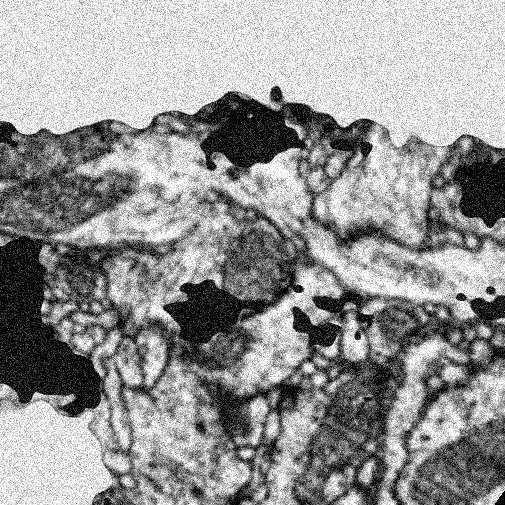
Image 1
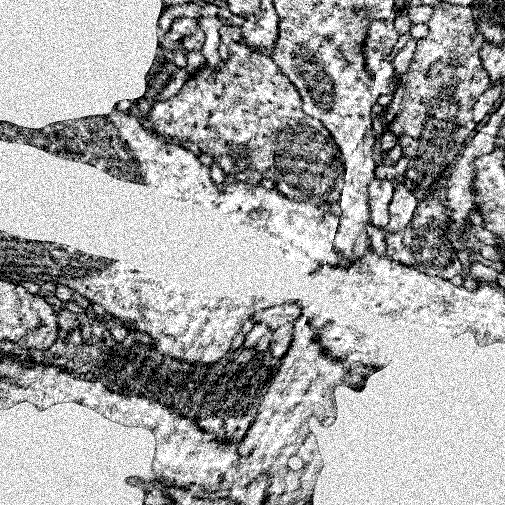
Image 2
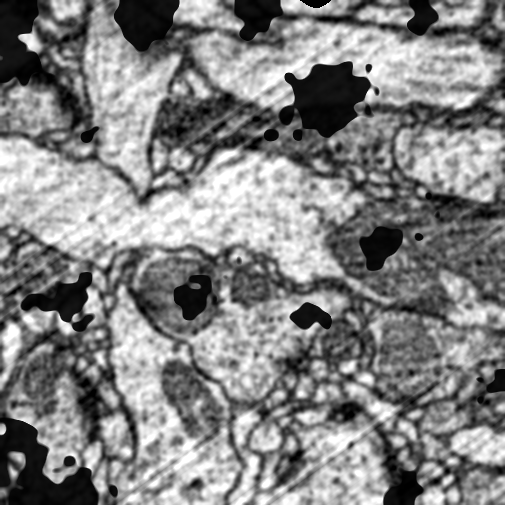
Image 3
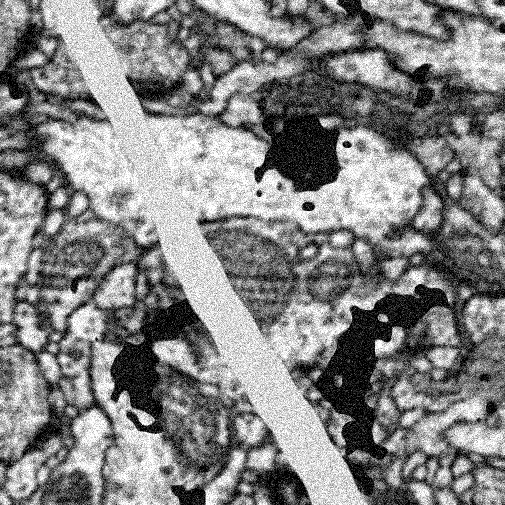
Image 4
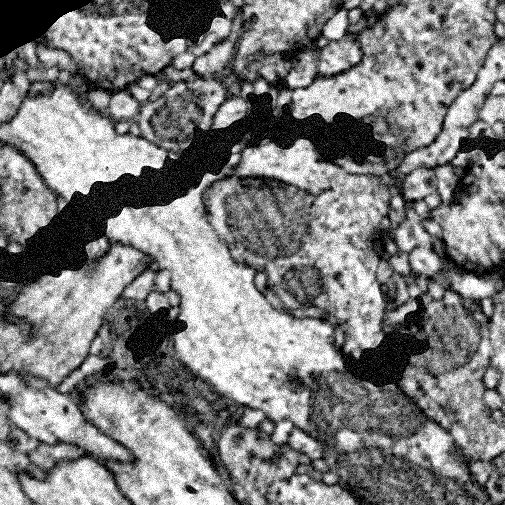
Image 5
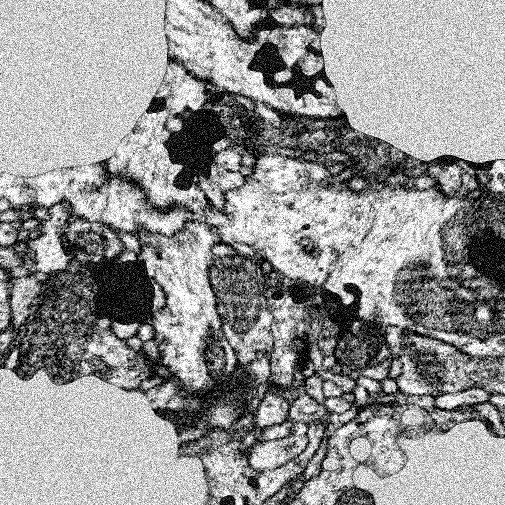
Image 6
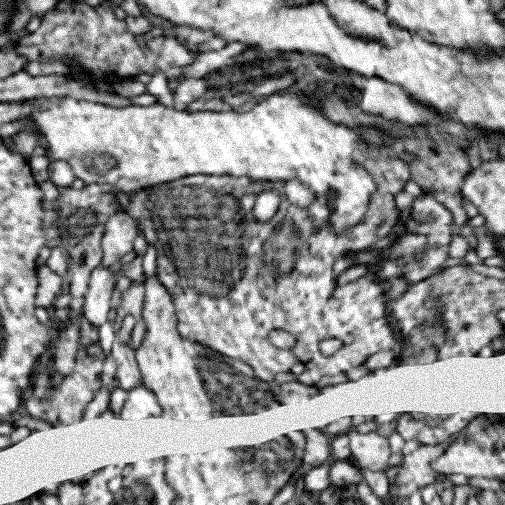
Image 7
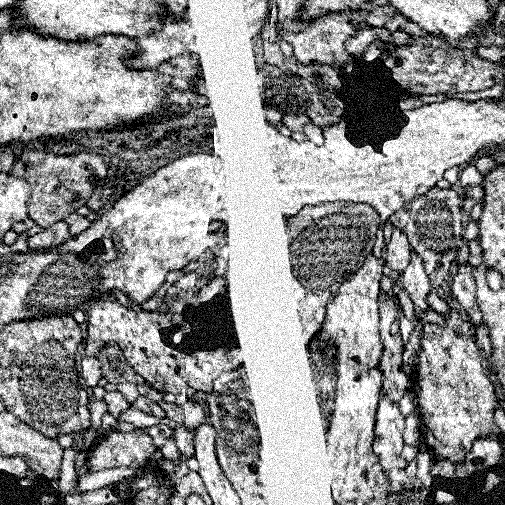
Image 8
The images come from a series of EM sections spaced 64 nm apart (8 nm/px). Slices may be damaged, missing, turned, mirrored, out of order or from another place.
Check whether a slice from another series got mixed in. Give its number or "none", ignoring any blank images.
none

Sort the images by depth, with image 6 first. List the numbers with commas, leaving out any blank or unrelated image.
6, 1, 2, 3, 5, 8, 4, 7

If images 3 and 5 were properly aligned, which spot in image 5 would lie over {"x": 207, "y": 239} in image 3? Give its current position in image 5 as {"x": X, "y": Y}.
{"x": 241, "y": 277}

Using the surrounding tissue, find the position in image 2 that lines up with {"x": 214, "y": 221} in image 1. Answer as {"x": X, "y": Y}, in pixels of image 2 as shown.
{"x": 229, "y": 150}

